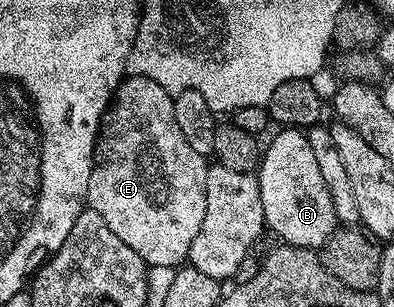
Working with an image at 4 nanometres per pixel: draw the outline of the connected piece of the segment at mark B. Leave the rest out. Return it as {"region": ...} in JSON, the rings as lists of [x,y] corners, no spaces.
{"region":[[[286,127],[270,141],[270,146],[265,146],[260,157],[260,164],[256,170],[258,186],[260,187],[260,201],[264,203],[265,228],[270,229],[279,238],[279,242],[304,247],[315,251],[329,241],[336,232],[338,220],[336,211],[332,207],[332,195],[328,195],[328,186],[320,175],[320,167],[316,164],[316,155],[312,155],[312,147],[308,143],[305,132],[298,127]]]}

